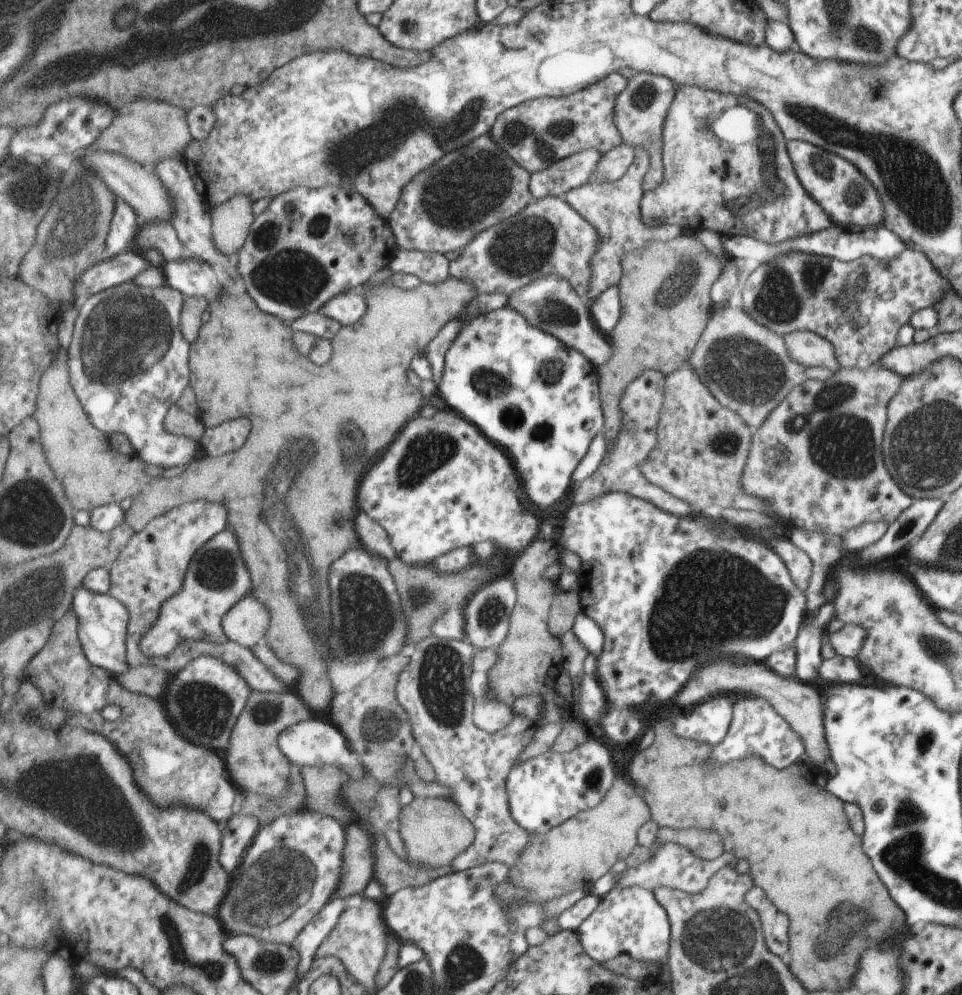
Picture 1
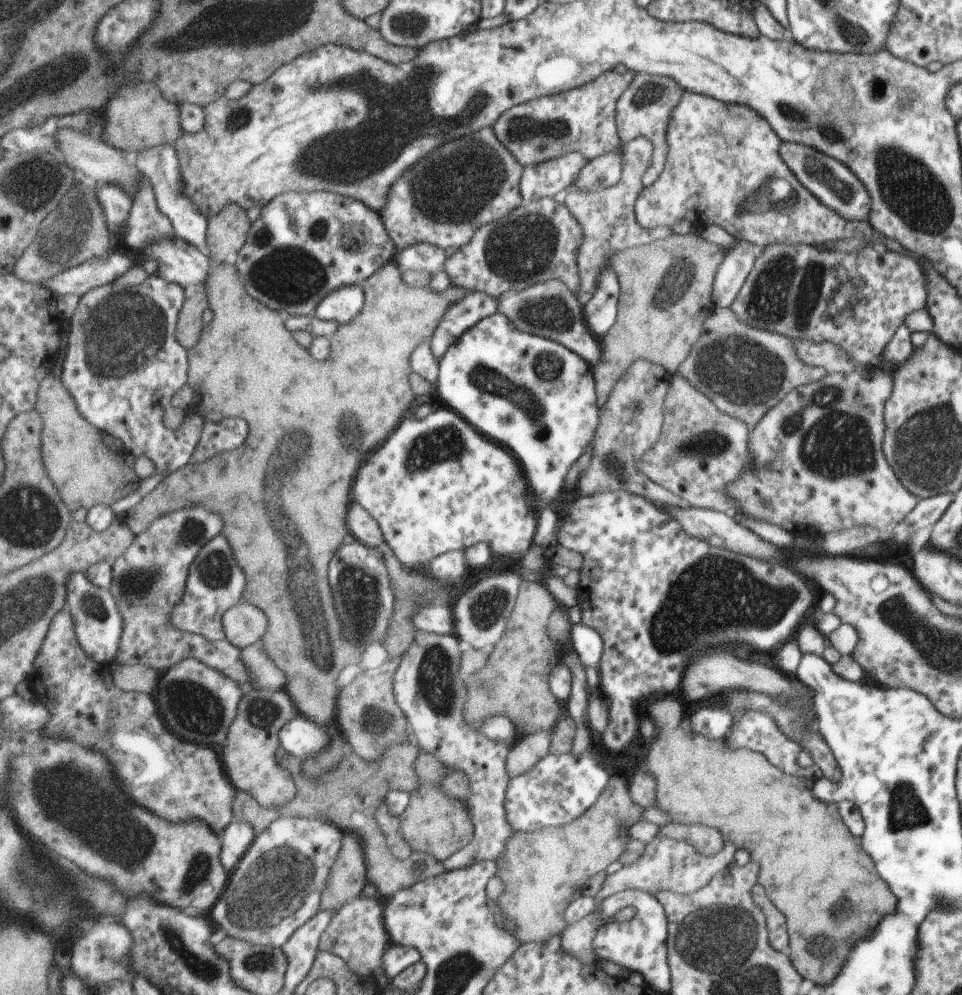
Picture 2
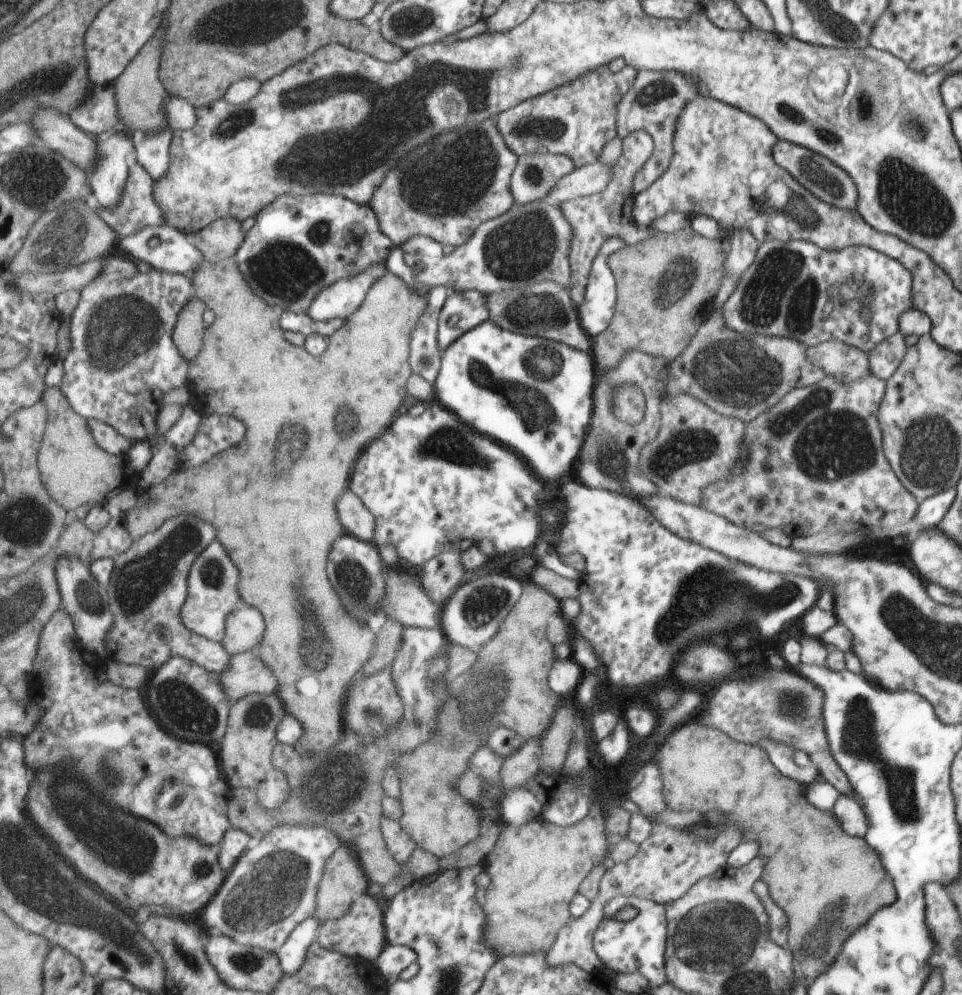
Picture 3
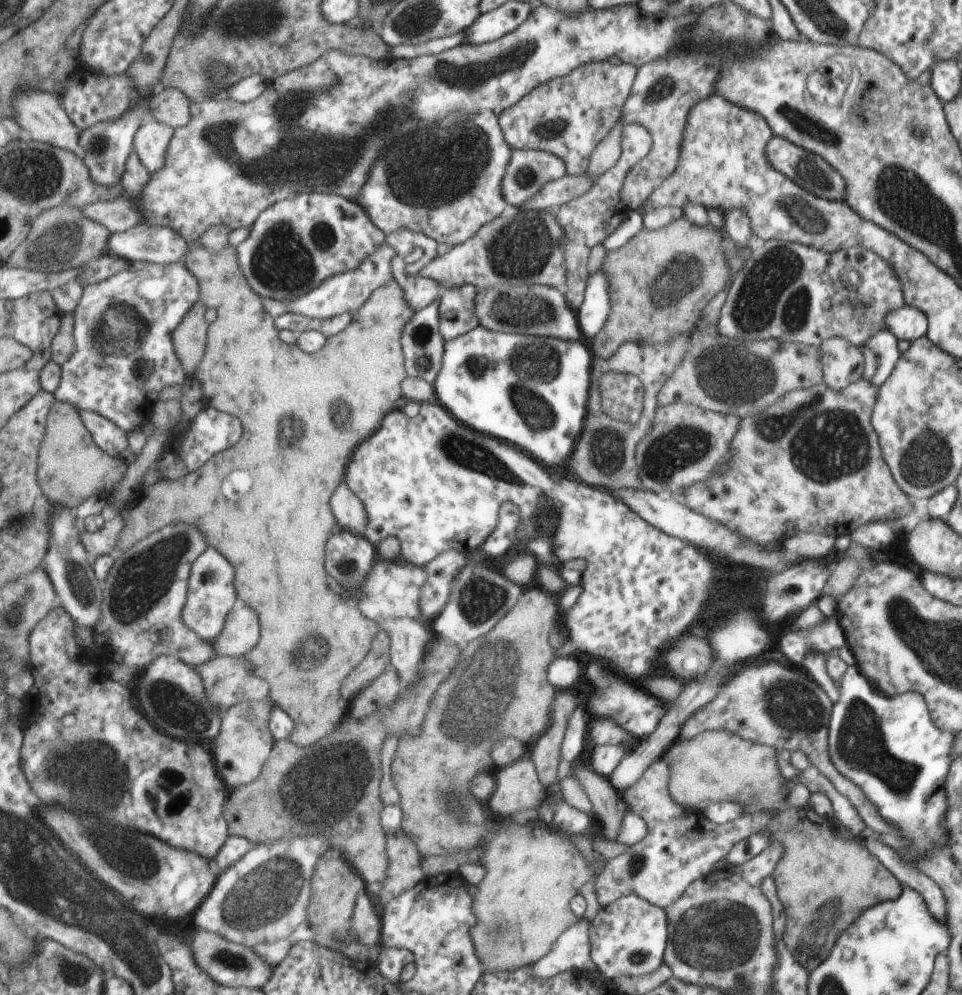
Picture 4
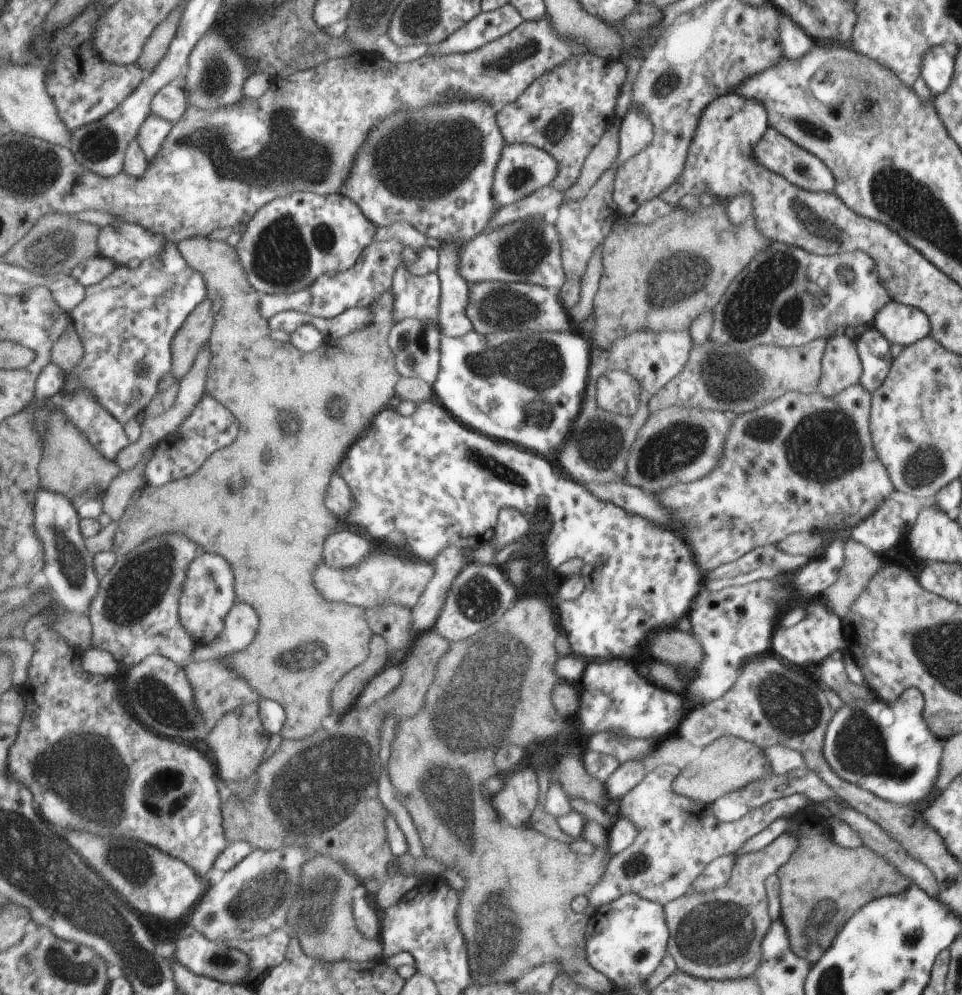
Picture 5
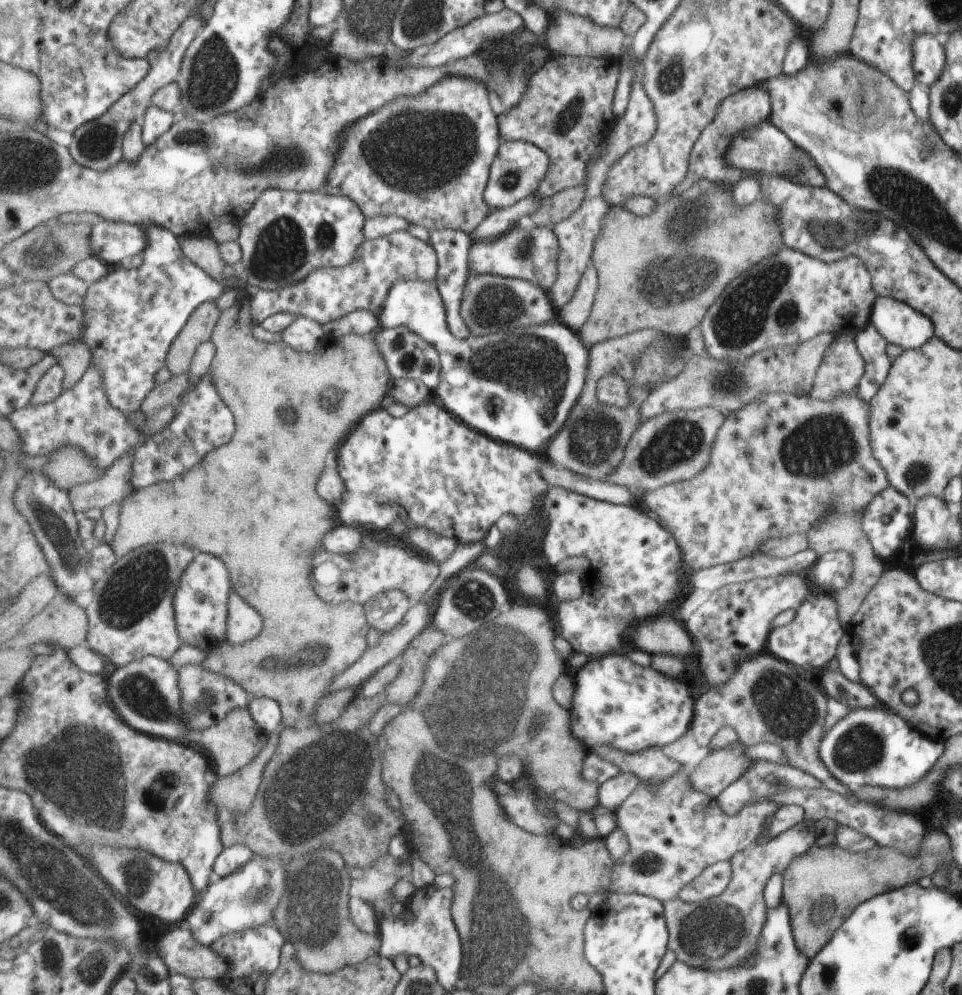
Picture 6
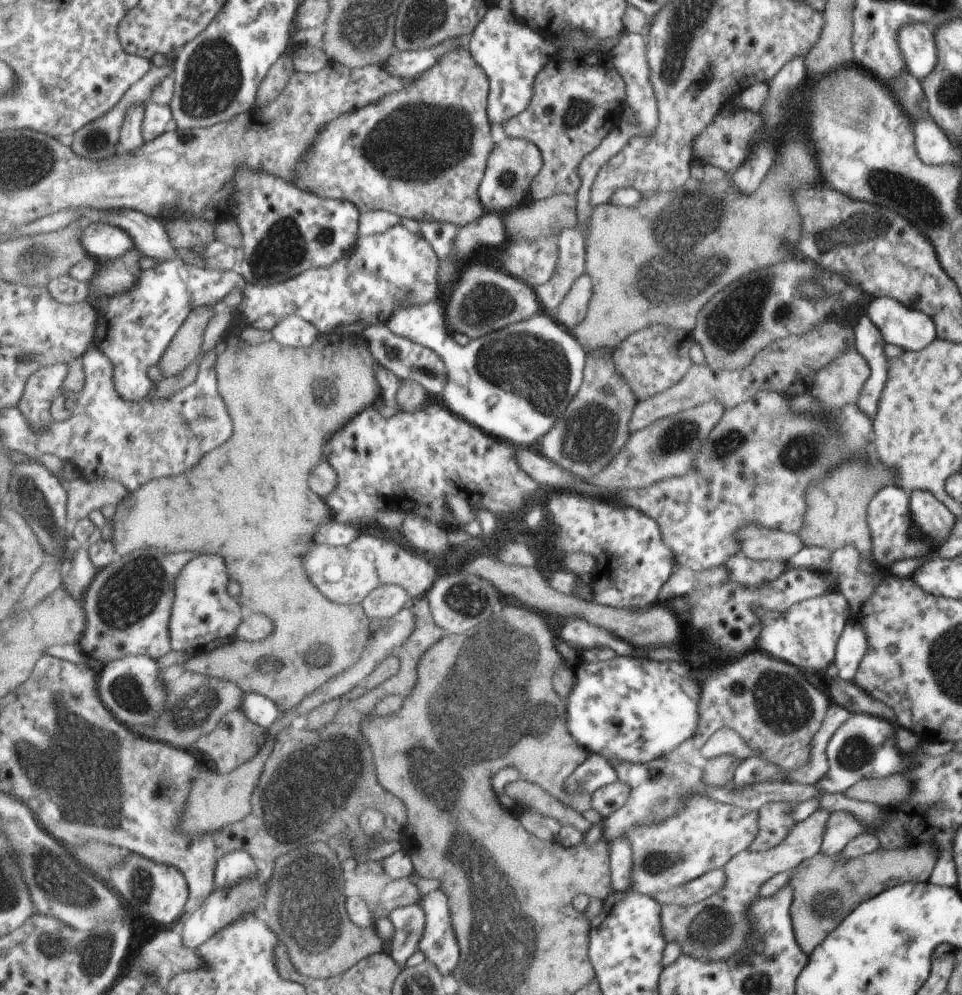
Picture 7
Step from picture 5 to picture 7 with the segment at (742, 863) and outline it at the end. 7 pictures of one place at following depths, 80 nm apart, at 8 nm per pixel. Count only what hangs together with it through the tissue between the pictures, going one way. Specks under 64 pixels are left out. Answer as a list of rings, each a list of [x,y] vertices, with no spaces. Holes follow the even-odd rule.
[[[819,807],[808,818],[796,823],[792,832],[777,847],[760,852],[746,849],[733,856],[722,869],[723,887],[711,898],[688,907],[681,907],[681,904],[661,905],[660,930],[665,943],[676,943],[680,953],[701,961],[726,960],[745,950],[753,932],[752,921],[748,920],[748,906],[755,903],[759,889],[774,875],[792,872],[801,862],[820,853],[829,816],[829,811]]]

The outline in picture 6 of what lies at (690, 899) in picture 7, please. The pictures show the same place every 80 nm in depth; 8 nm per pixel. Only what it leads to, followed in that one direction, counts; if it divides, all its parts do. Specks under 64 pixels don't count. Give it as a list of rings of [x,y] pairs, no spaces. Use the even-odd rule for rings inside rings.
[[[721,861],[712,864],[711,867],[700,872],[691,883],[687,883],[676,898],[681,902],[706,902],[718,894],[721,894],[728,885],[731,875],[731,863]]]

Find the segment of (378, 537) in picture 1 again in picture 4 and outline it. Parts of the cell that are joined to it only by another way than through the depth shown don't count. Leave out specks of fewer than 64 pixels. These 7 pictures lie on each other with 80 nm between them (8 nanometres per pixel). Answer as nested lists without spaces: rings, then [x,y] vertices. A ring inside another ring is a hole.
[[[345,479],[343,484],[339,483],[337,487],[337,492],[333,494],[333,500],[331,500],[332,511],[337,517],[338,524],[342,529],[350,529],[355,531],[357,534],[365,536],[364,532],[366,531],[366,526],[368,523],[368,514],[363,504],[363,501],[349,488],[348,484],[345,484]]]

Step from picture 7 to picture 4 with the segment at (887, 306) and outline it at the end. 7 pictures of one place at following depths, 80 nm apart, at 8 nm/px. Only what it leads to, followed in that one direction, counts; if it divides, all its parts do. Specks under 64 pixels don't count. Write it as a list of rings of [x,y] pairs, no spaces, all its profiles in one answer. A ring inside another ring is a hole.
[[[901,305],[884,316],[884,328],[899,342],[910,343],[927,335],[927,317],[918,308]]]

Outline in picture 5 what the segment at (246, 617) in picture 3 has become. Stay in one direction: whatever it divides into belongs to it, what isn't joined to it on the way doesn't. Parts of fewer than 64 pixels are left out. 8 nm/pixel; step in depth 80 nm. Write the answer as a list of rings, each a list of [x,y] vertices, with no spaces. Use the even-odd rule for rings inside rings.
[[[237,600],[227,616],[227,629],[215,642],[199,645],[199,650],[192,656],[192,660],[223,660],[233,653],[244,651],[257,640],[260,630],[261,613],[258,613],[252,604]]]

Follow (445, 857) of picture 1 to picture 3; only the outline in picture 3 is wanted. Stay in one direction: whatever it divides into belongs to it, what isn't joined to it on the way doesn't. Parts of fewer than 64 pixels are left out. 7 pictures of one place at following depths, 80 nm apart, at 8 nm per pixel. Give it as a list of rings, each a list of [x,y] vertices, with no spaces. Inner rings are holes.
[[[535,582],[524,586],[519,602],[510,608],[509,614],[499,624],[494,637],[483,645],[485,654],[479,654],[477,666],[471,671],[448,682],[448,700],[440,712],[438,729],[430,732],[428,739],[419,743],[415,750],[399,754],[393,762],[393,769],[399,780],[399,801],[403,808],[401,824],[403,831],[417,844],[417,848],[430,852],[437,859],[459,852],[463,846],[473,842],[480,834],[480,816],[477,807],[463,799],[455,791],[455,782],[463,780],[467,768],[472,769],[471,759],[483,745],[490,741],[490,734],[498,728],[514,730],[525,742],[534,737],[542,737],[550,727],[556,710],[560,706],[561,695],[549,684],[549,675],[555,664],[555,650],[548,639],[548,626],[551,620],[562,612],[561,601],[541,588]]]

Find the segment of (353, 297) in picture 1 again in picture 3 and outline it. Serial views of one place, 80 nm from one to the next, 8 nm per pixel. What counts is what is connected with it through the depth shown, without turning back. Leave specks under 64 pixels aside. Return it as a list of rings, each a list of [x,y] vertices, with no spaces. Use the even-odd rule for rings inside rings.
[[[379,263],[360,275],[338,280],[313,299],[308,315],[316,321],[336,318],[347,320],[363,303],[373,282],[388,272],[388,265]]]

